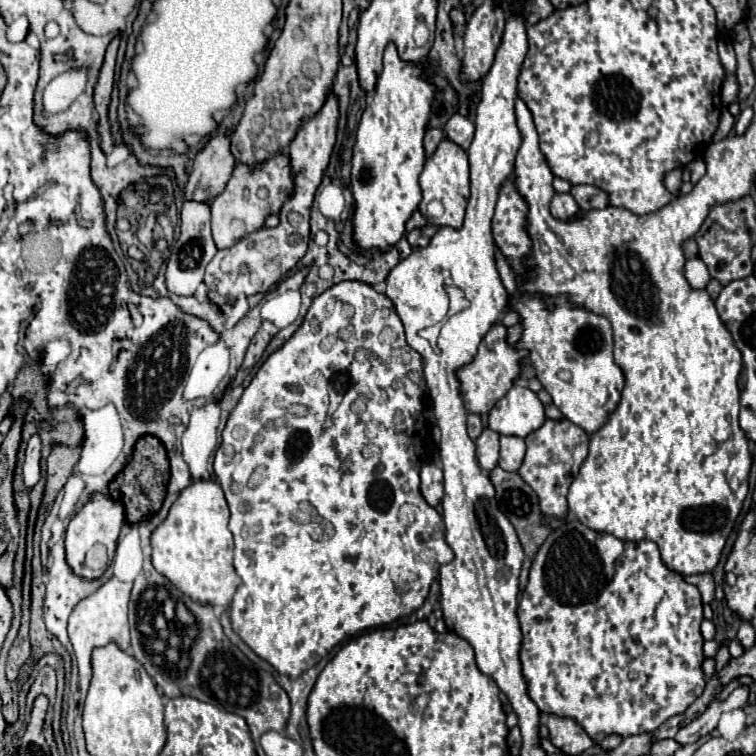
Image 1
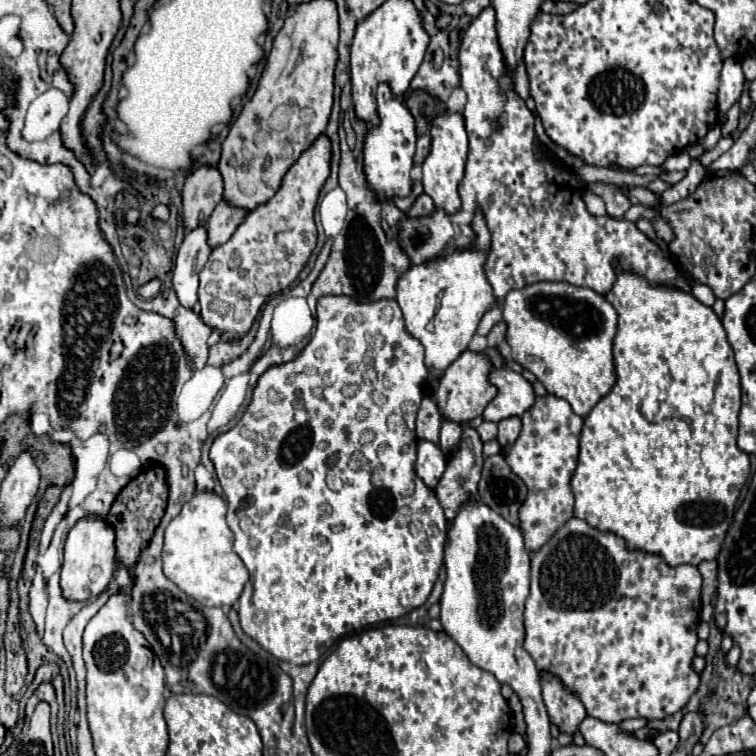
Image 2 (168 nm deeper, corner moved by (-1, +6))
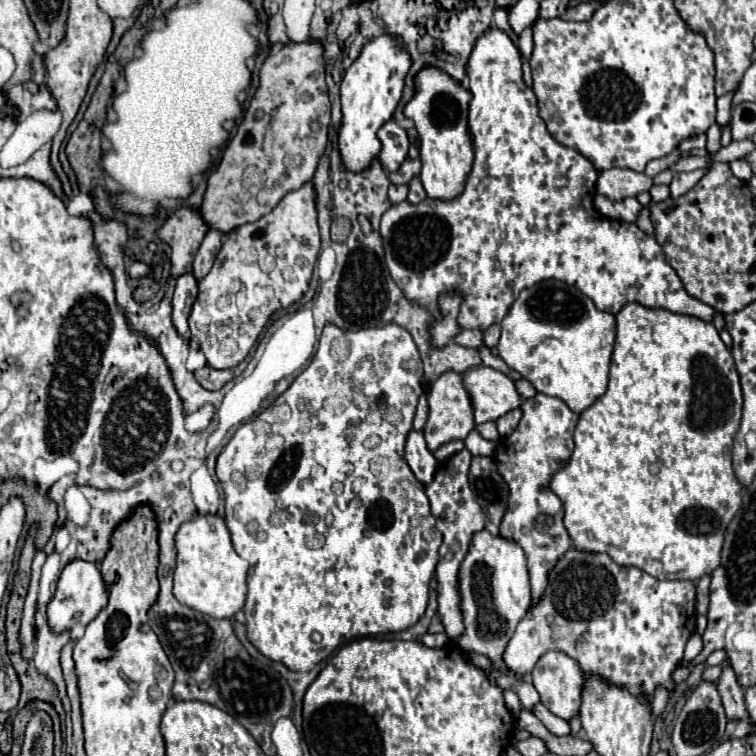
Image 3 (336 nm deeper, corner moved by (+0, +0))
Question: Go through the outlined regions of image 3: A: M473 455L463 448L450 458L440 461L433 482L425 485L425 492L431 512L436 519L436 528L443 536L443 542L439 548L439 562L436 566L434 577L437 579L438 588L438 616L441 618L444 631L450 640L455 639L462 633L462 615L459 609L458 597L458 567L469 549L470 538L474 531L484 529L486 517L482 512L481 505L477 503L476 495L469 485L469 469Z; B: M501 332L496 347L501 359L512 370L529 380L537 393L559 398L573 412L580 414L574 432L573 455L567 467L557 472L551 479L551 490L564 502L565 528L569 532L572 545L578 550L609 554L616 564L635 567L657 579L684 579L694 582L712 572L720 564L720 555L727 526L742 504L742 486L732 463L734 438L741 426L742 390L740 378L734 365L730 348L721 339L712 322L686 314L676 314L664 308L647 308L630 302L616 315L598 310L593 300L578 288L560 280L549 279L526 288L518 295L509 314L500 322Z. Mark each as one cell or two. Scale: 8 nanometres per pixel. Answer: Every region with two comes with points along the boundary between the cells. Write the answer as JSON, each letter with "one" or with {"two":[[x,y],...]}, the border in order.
{"A":"one","B":{"two":[[616,315],[615,339],[605,390],[580,415]]}}

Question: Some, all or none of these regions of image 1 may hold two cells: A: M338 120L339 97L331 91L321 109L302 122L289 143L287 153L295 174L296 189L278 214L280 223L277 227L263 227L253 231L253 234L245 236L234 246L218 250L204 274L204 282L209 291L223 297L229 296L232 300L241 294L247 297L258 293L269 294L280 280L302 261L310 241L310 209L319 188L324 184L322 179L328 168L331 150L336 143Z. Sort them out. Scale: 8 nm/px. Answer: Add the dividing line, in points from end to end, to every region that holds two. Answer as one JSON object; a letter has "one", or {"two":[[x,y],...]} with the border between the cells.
{"A":"one"}

